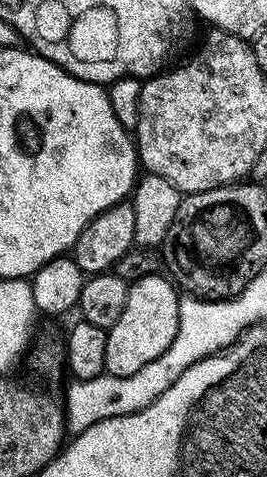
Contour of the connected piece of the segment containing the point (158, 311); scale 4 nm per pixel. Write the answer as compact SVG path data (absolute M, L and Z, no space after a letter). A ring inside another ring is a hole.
M146 274L135 282L129 283L128 300L124 300L124 312L120 312L120 320L106 336L106 368L105 373L112 376L132 376L132 372L140 372L144 364L152 364L172 344L178 327L178 303L180 294L177 294L175 283L169 277L161 278L158 274Z

